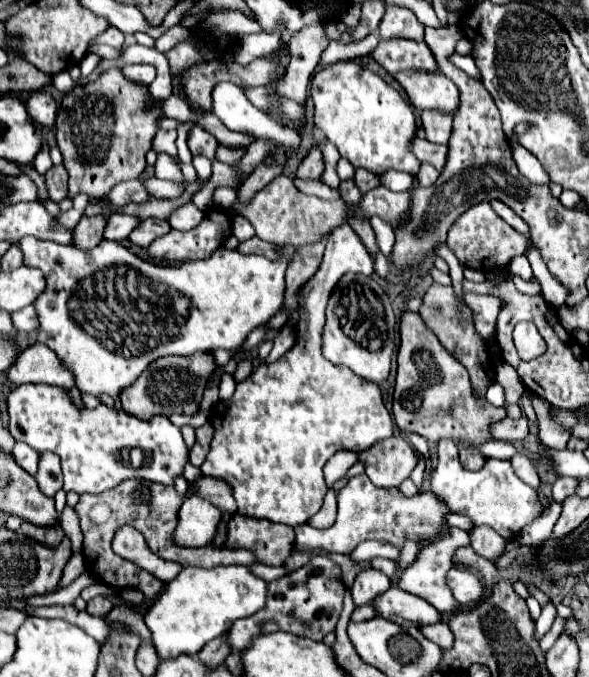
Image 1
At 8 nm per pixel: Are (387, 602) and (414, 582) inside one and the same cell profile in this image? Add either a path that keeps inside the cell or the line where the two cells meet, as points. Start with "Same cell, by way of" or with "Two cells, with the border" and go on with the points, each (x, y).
Two cells, with the border (392, 585), (405, 592), (417, 595), (419, 598), (423, 598), (423, 600), (426, 600), (431, 606), (434, 606), (442, 613)

